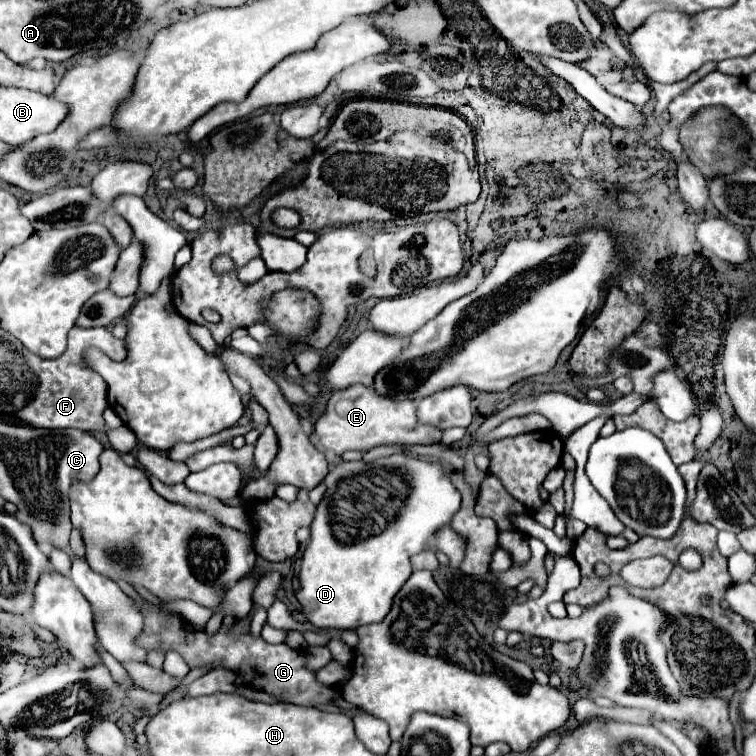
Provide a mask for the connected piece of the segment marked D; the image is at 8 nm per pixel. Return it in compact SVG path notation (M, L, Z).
M394 454L394 456L388 456L388 458L380 458L372 464L364 464L362 460L360 462L342 462L338 464L328 476L326 476L326 494L322 498L322 502L318 504L318 510L316 510L316 516L310 524L310 530L312 530L312 538L310 538L310 544L308 548L304 550L304 556L302 556L302 566L300 566L300 574L298 574L298 580L300 580L300 588L294 592L296 600L300 602L302 606L302 612L306 616L306 620L316 626L316 628L334 628L334 630L356 630L358 626L364 626L364 624L372 624L372 622L382 622L384 616L390 612L390 606L392 606L392 598L396 596L396 592L402 588L402 584L410 578L412 574L412 566L410 566L410 556L424 550L426 548L426 540L442 526L446 526L452 516L456 514L456 510L460 508L460 492L454 488L454 484L450 482L450 478L442 472L442 468L438 464L428 464L428 462L420 462L420 460L414 460L414 458L406 458L404 454Z

